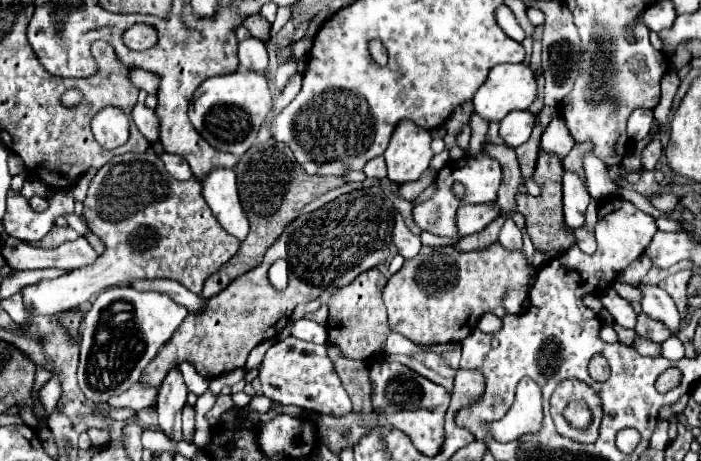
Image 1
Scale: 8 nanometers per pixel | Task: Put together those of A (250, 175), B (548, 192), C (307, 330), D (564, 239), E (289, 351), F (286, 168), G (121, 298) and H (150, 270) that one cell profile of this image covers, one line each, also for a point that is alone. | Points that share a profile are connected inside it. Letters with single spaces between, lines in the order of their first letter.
A F
B D
C
E
G
H

